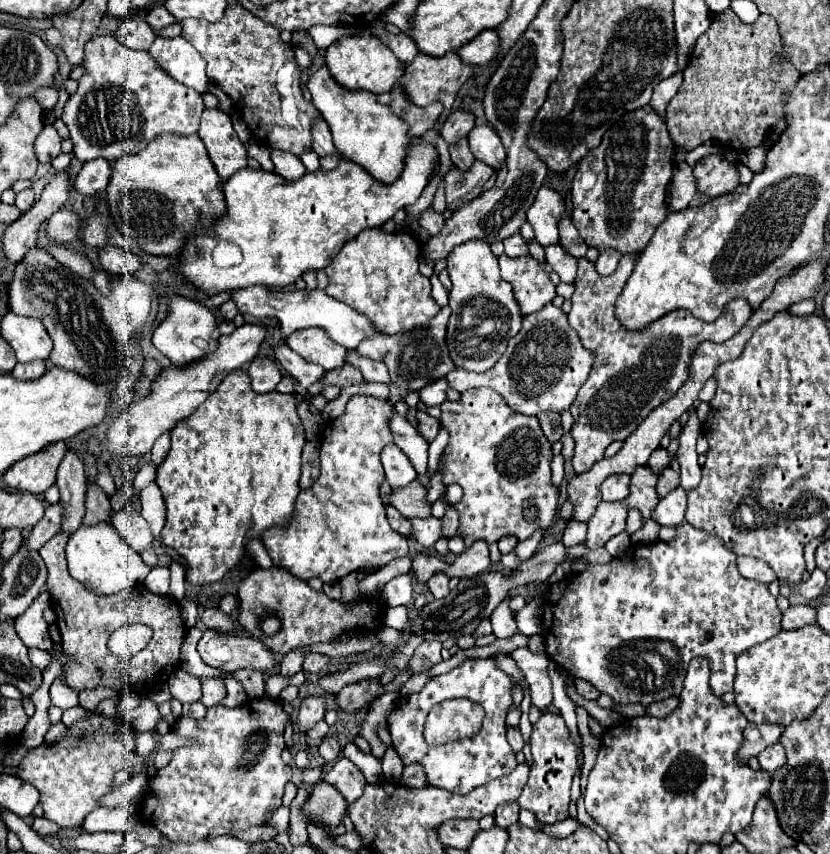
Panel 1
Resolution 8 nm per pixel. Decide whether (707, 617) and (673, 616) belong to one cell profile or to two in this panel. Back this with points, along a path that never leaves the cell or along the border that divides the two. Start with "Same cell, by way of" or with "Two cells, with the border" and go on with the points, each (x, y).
Same cell, by way of (702, 616), (694, 606)

